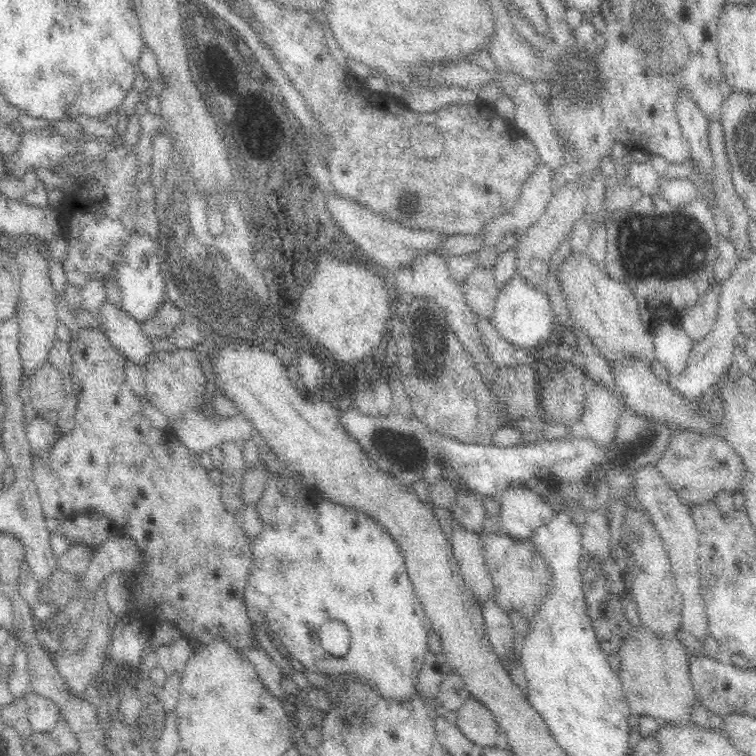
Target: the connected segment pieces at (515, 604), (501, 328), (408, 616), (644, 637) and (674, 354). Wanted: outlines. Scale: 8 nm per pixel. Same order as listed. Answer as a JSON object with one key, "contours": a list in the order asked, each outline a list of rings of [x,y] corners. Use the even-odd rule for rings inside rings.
{"contours":[[[[481,535],[483,555],[494,584],[493,599],[504,611],[516,610],[524,618],[534,616],[536,604],[542,600],[542,594],[546,594],[549,588],[550,574],[545,568],[544,561],[538,556],[532,558],[532,546],[528,539],[525,541],[508,540],[506,535]]],[[[517,269],[505,283],[498,286],[498,292],[494,296],[494,312],[488,318],[494,329],[506,342],[522,349],[541,347],[541,343],[552,334],[552,326],[556,319],[557,316],[550,310],[544,286],[530,283]]],[[[265,444],[255,448],[258,453],[258,461],[256,464],[261,464],[261,468],[269,474],[264,490],[262,490],[261,498],[255,505],[255,509],[260,518],[262,531],[256,535],[250,546],[250,568],[248,568],[247,582],[244,588],[245,604],[250,608],[257,610],[264,620],[268,622],[269,630],[271,630],[274,638],[279,645],[286,647],[306,671],[322,672],[322,674],[330,675],[331,677],[338,677],[340,675],[354,677],[362,683],[366,683],[370,689],[374,689],[380,697],[396,703],[405,703],[410,700],[416,693],[418,693],[417,684],[419,683],[419,670],[424,664],[428,652],[428,632],[433,629],[432,621],[428,618],[419,597],[414,592],[412,582],[408,578],[406,563],[402,553],[399,549],[399,544],[388,534],[388,531],[380,526],[378,521],[368,517],[360,509],[355,507],[344,507],[343,505],[323,501],[320,496],[312,489],[306,490],[305,486],[298,480],[296,475],[287,471],[281,465],[277,469],[271,468],[269,470],[269,459],[276,456],[276,452],[268,448]],[[326,620],[337,620],[346,625],[351,638],[350,648],[348,652],[341,657],[332,656],[326,652],[326,649],[321,645],[320,629],[324,626]]],[[[638,622],[636,630],[624,634],[616,653],[620,658],[618,676],[630,714],[640,718],[652,716],[664,723],[688,723],[690,704],[698,699],[688,674],[688,656],[676,637],[657,636],[654,631]]],[[[664,320],[653,329],[652,334],[654,360],[660,362],[669,373],[682,372],[694,341],[686,335],[678,322]]]]}

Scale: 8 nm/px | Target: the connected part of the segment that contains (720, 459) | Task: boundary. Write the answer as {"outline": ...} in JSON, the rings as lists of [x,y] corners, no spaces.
{"outline":[[[686,430],[675,431],[658,460],[657,468],[664,483],[678,496],[680,503],[687,507],[702,506],[722,494],[739,492],[744,476],[744,464],[721,436]]]}

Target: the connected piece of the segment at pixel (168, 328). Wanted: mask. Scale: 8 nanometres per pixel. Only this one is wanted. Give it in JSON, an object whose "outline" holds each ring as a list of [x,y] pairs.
{"outline":[[[166,298],[160,302],[160,306],[156,306],[156,310],[152,316],[144,320],[136,320],[142,333],[146,337],[152,338],[165,338],[166,334],[172,332],[172,328],[176,324],[180,324],[184,320],[184,312]]]}

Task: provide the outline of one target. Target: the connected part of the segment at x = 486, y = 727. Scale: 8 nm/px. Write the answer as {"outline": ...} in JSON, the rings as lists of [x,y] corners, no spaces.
{"outline":[[[470,696],[455,711],[456,725],[472,743],[484,747],[494,747],[496,733],[499,730],[493,713],[479,700]]]}

